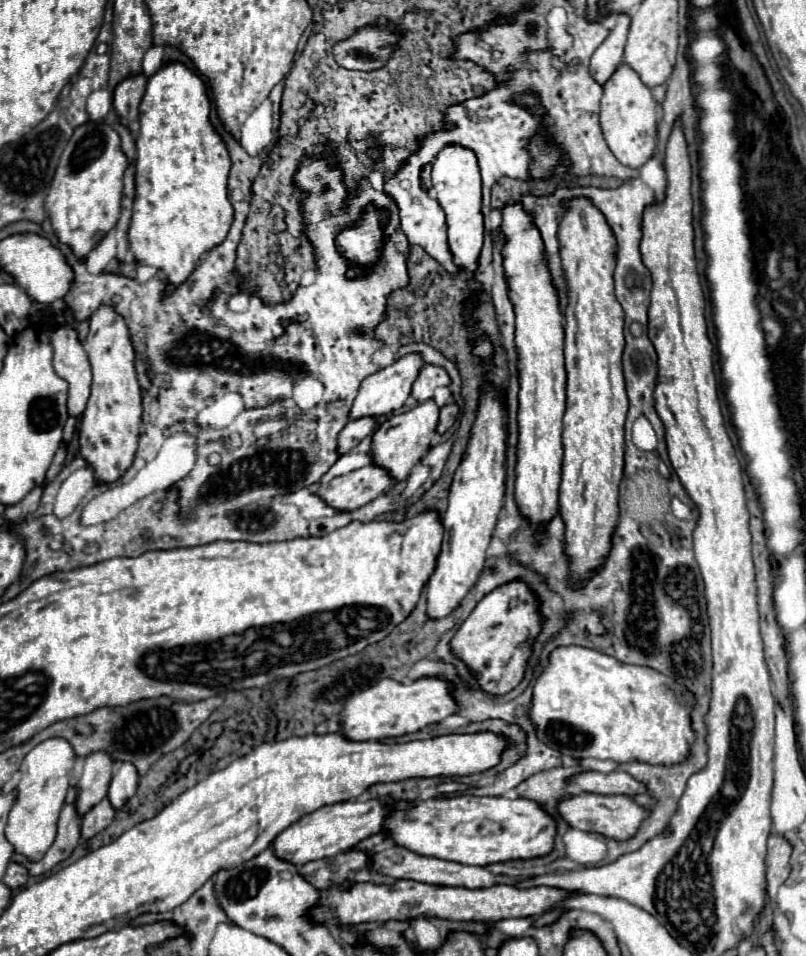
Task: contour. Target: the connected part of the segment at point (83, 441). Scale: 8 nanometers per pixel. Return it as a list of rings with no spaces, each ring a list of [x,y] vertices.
[[[109,305],[91,315],[85,351],[93,369],[93,385],[81,417],[79,445],[85,461],[95,469],[95,479],[111,483],[121,477],[119,467],[131,467],[141,433],[141,389],[135,373],[135,351],[123,317]]]

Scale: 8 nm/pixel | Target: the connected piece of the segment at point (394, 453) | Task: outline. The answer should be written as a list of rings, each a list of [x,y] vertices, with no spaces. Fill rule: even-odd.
[[[433,399],[423,401],[421,405],[413,407],[407,413],[389,417],[373,433],[371,453],[373,453],[375,463],[383,465],[383,469],[387,469],[393,479],[403,481],[403,477],[407,477],[407,473],[411,473],[411,469],[427,455],[427,451],[431,447],[431,439],[437,433],[437,423],[439,423],[439,407]]]

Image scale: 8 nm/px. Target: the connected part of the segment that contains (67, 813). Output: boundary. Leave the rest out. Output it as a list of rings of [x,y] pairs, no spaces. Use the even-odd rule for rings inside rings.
[[[67,803],[59,817],[59,831],[57,831],[55,843],[49,847],[45,857],[41,861],[33,863],[27,857],[23,857],[21,853],[15,853],[11,857],[11,861],[19,861],[21,865],[27,865],[31,875],[41,875],[41,873],[53,869],[57,863],[65,861],[73,853],[79,839],[81,839],[81,817],[77,815],[75,803]]]

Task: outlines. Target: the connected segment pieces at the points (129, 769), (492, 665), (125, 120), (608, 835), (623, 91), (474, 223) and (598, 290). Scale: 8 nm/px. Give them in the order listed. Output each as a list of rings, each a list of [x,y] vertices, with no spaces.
[[[131,761],[121,763],[113,773],[111,787],[107,793],[111,805],[115,805],[115,809],[121,809],[125,805],[125,801],[135,795],[137,783],[139,783],[139,773],[137,773],[135,765]]]
[[[513,579],[485,595],[451,639],[453,653],[469,665],[487,693],[507,693],[525,677],[533,643],[545,621],[539,605],[539,595],[529,585],[523,579]]]
[[[143,73],[129,75],[117,83],[113,91],[113,107],[121,117],[121,123],[127,125],[133,137],[139,133],[139,105],[145,93],[147,77]]]
[[[585,793],[585,795],[575,795],[569,797],[567,801],[559,803],[559,813],[563,815],[563,819],[581,831],[587,833],[599,833],[605,839],[615,839],[615,841],[627,841],[633,839],[643,821],[649,817],[649,809],[637,805],[631,797],[627,795],[615,795],[615,797],[607,797],[607,795],[595,795],[595,793]]]
[[[621,63],[611,79],[603,85],[603,101],[601,101],[601,129],[605,141],[613,155],[633,169],[641,167],[653,157],[655,137],[657,137],[657,115],[659,103],[653,99],[651,89],[639,79],[639,75],[627,65]]]
[[[459,145],[445,147],[439,157],[433,161],[433,191],[447,215],[447,233],[449,233],[449,249],[457,265],[461,265],[469,275],[473,275],[477,267],[477,257],[483,245],[483,215],[481,215],[481,175],[477,167],[477,159],[469,149]]]
[[[575,199],[567,205],[567,213],[559,225],[559,243],[561,243],[561,261],[563,261],[563,271],[567,279],[567,289],[569,289],[569,303],[565,309],[565,371],[567,371],[567,409],[563,417],[563,479],[561,479],[561,489],[559,489],[559,513],[565,521],[565,553],[569,557],[569,567],[571,573],[579,579],[587,579],[591,571],[603,563],[605,555],[609,553],[611,547],[611,533],[615,531],[617,519],[619,519],[619,505],[617,505],[617,495],[619,495],[619,483],[623,477],[623,447],[625,447],[625,415],[627,415],[627,395],[625,395],[625,379],[623,379],[623,367],[621,367],[621,353],[623,353],[623,309],[619,301],[615,299],[613,293],[613,269],[615,269],[615,237],[605,221],[605,217],[587,201],[587,199]]]

